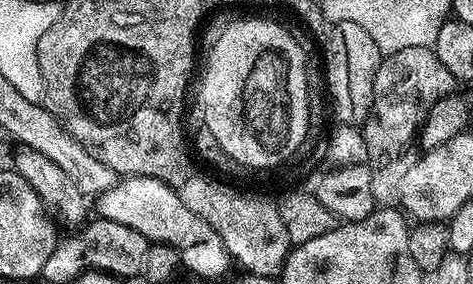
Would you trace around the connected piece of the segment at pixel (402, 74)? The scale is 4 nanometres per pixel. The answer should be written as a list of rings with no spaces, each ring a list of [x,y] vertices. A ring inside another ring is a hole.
[[[431,47],[400,48],[400,52],[385,55],[378,63],[374,103],[360,131],[367,145],[365,165],[372,172],[372,196],[379,207],[394,208],[399,205],[400,184],[406,182],[410,149],[416,146],[422,121],[436,100],[455,93],[455,90],[456,80],[452,72],[440,64]]]

